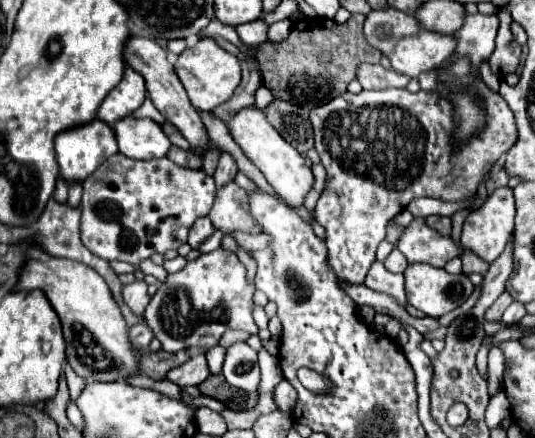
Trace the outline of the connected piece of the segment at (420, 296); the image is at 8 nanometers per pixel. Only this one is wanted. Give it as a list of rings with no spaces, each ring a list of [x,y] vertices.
[[[413,263],[405,269],[407,301],[415,309],[423,311],[427,317],[443,317],[445,313],[463,305],[467,301],[467,297],[471,295],[471,291],[473,291],[473,283],[463,273],[461,275],[451,275],[445,269],[437,269],[437,267],[427,265],[427,263]]]

